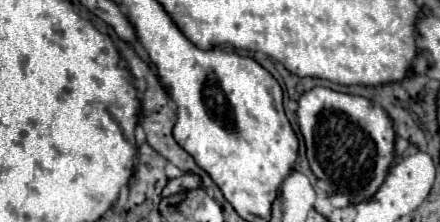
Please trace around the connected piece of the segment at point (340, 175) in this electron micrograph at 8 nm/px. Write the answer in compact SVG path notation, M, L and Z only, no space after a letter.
M314 86L300 96L296 116L304 136L310 170L318 180L328 182L332 188L328 194L344 194L350 204L372 200L396 158L396 134L384 108L362 96L340 94L324 86Z

